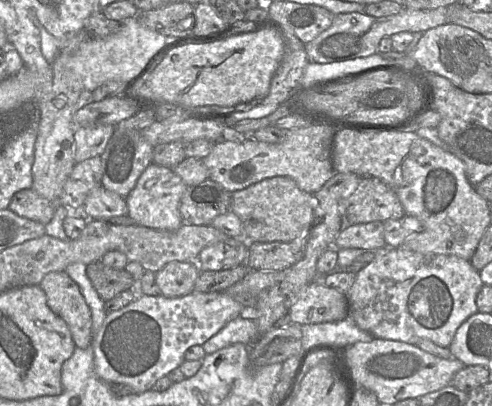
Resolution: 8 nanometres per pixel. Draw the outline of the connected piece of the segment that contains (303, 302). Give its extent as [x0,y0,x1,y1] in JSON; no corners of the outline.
[288,280,349,324]

